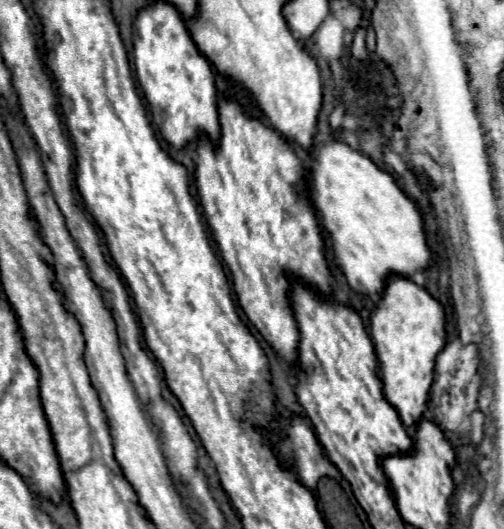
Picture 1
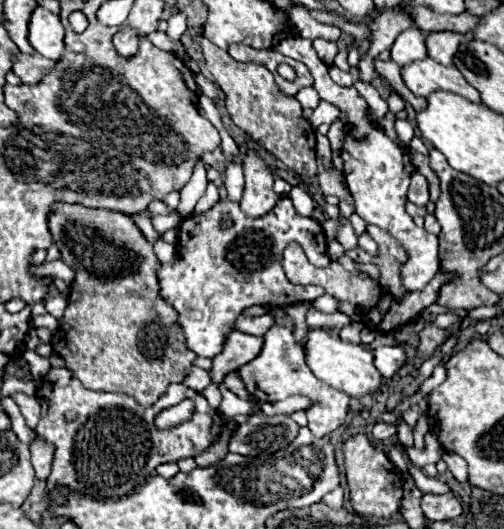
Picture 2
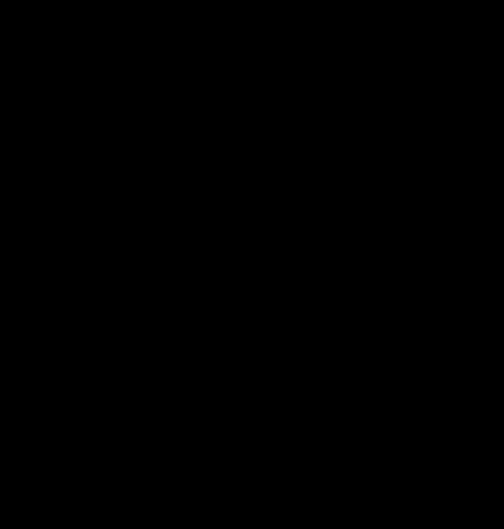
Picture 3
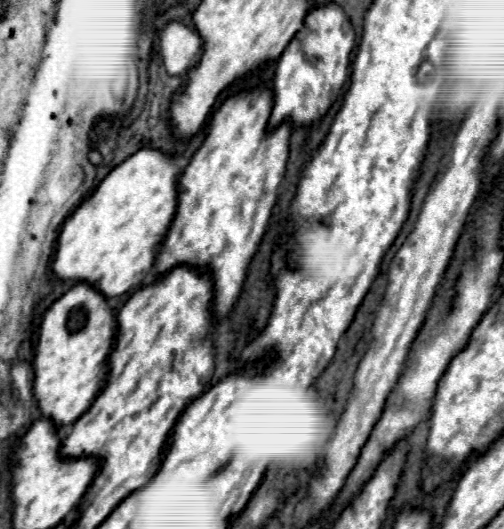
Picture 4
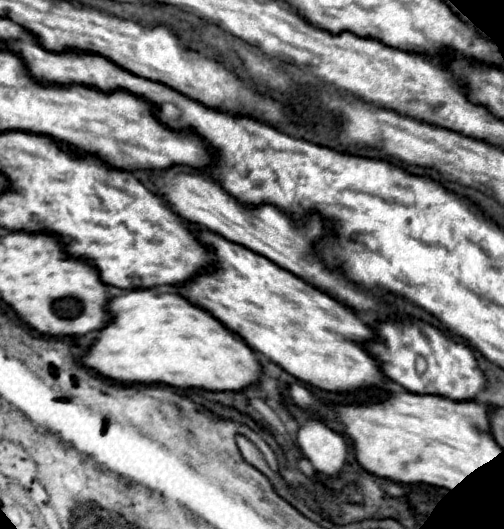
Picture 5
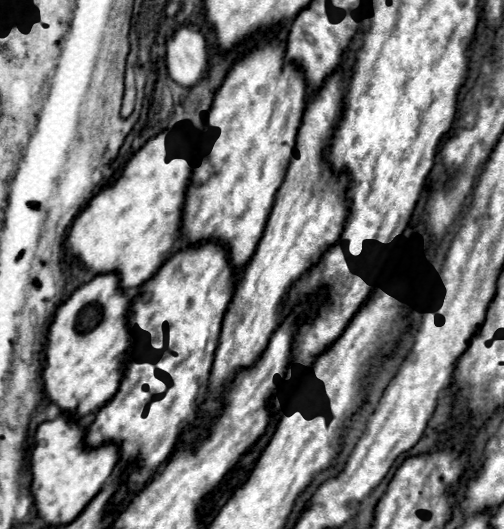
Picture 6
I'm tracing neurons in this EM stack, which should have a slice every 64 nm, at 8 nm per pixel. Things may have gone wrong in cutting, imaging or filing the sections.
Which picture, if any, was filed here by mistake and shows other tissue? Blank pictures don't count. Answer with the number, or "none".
2

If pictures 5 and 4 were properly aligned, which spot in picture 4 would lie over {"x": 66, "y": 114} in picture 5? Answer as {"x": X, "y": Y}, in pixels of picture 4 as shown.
{"x": 195, "y": 463}

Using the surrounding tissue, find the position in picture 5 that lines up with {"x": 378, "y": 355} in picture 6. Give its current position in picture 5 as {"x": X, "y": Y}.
{"x": 284, "y": 85}

